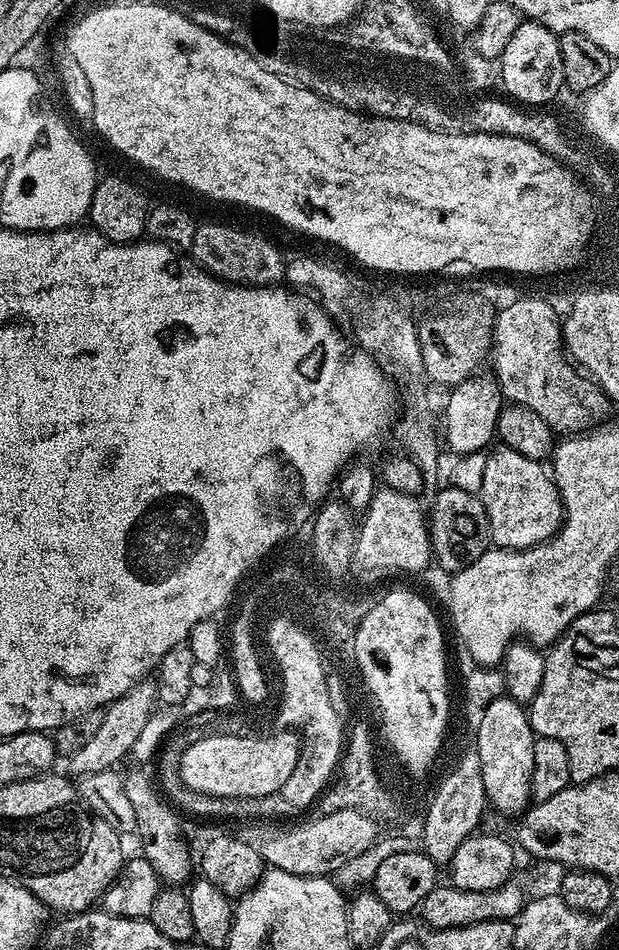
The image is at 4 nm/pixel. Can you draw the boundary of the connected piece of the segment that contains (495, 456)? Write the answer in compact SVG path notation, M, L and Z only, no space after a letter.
M507 446L499 447L488 452L479 492L488 515L491 543L498 548L533 548L559 533L562 527L560 494L541 461L526 458Z

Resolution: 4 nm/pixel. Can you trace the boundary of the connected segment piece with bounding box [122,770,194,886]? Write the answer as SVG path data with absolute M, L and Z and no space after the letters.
M132 770L128 774L126 772L122 779L126 796L134 807L137 827L148 828L149 834L152 835L152 840L146 841L144 849L142 849L144 859L152 863L154 870L160 875L161 881L172 886L187 885L193 879L194 856L192 860L191 854L188 853L187 842L180 840L180 824L177 820L179 817L161 796L151 777L149 780L142 771Z

